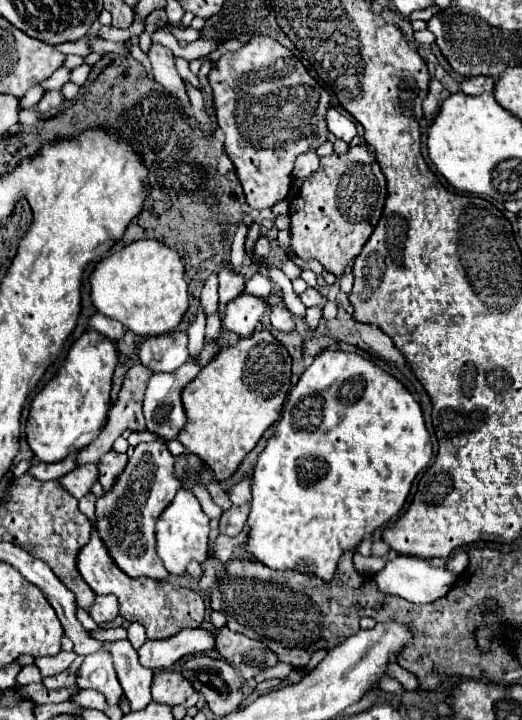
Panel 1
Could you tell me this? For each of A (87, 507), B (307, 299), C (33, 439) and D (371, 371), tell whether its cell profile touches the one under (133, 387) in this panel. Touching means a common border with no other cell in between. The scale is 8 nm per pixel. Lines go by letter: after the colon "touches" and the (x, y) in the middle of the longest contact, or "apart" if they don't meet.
A: apart
B: apart
C: touches (99, 432)
D: apart

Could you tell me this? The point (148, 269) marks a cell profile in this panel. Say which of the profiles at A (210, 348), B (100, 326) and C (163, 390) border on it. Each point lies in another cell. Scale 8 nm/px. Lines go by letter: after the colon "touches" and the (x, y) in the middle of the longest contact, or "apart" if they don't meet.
A: apart
B: touches (112, 317)
C: apart

